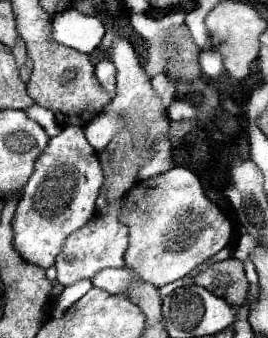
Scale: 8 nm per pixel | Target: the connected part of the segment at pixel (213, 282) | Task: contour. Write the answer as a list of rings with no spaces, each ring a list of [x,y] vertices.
[[[234,258],[212,264],[208,270],[200,272],[194,278],[194,284],[198,284],[198,286],[210,290],[212,294],[224,298],[230,306],[246,304],[248,282],[244,276],[242,262],[238,262]]]

